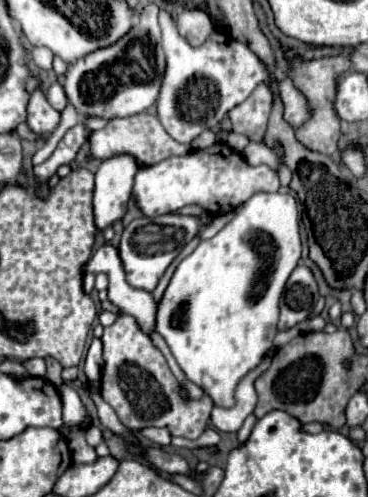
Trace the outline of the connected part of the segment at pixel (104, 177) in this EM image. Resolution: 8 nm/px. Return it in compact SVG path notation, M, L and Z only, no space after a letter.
M121 153L101 161L95 173L95 225L99 229L123 219L127 201L131 199L133 177L139 171L139 163L133 155Z

